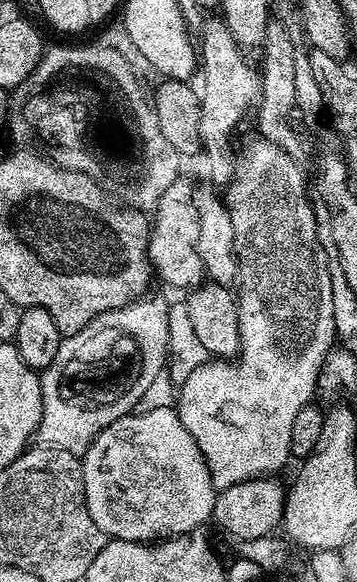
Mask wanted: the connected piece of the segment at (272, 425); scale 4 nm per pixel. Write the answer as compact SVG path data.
M255 139L247 154L244 157L242 154L235 176L225 189L225 204L233 221L235 254L239 256L239 352L237 359L208 359L177 389L179 418L185 423L185 431L197 439L217 491L252 481L254 477L278 474L278 469L292 460L289 438L293 419L301 407L312 404L319 372L328 353L337 345L328 256L319 242L312 198L307 198L308 178L307 181L303 178L295 160L292 154L264 139Z

